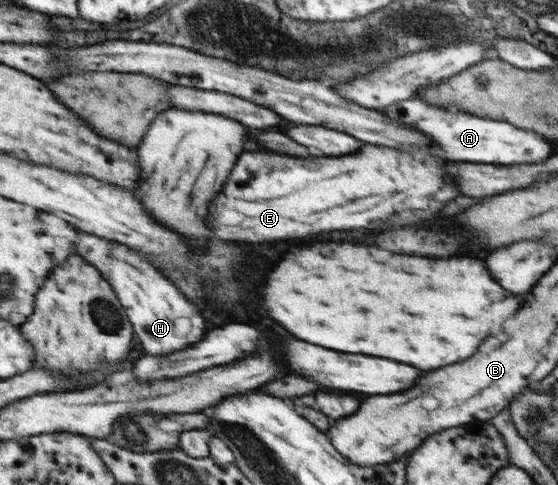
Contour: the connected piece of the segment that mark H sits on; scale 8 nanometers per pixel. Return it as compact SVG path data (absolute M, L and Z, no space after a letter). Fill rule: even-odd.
M81 230L79 243L75 243L75 248L77 255L93 264L107 282L110 282L122 305L127 306L128 317L131 322L135 322L135 330L145 346L145 354L165 357L165 354L183 350L205 336L205 318L199 314L197 306L187 300L187 296L173 281L165 278L151 262L139 256L134 249Z

